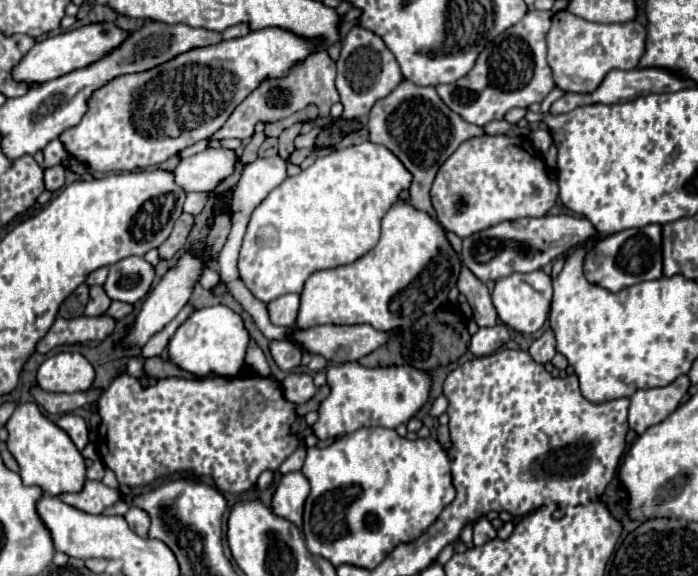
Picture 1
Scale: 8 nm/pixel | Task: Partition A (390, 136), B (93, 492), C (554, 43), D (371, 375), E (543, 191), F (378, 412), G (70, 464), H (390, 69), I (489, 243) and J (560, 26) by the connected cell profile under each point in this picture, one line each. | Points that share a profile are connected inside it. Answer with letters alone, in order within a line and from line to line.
A
B
C J
D F
E
G
H
I

